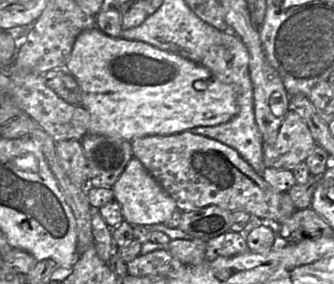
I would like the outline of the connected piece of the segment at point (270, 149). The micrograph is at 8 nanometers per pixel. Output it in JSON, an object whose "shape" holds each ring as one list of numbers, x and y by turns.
{"shape":[[290,109,282,121,275,141,263,142,265,167,291,171,306,160,315,144,305,121]]}

